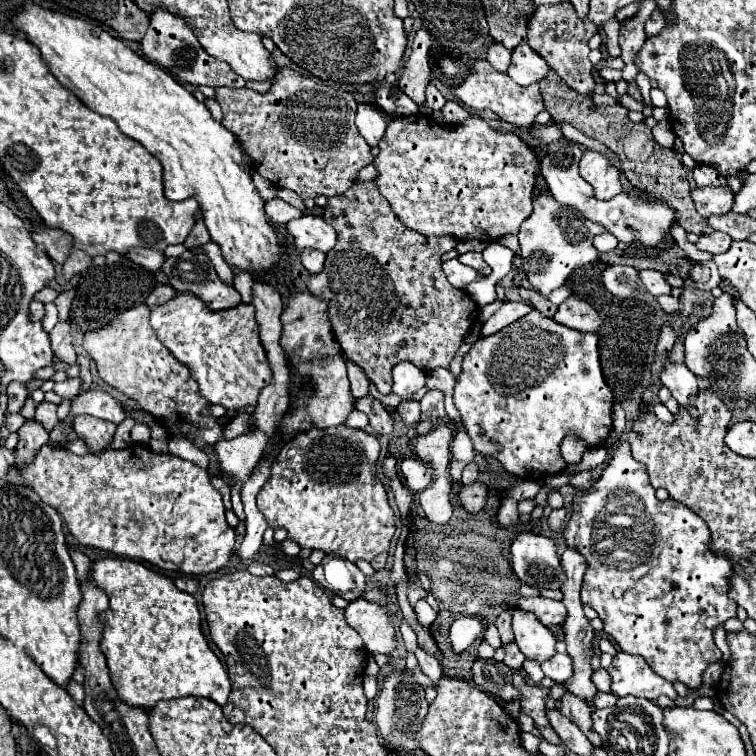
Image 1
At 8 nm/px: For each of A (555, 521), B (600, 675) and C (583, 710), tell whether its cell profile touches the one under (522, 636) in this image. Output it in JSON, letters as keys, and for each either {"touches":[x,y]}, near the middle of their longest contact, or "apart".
{"A":"apart","B":"apart","C":"apart"}

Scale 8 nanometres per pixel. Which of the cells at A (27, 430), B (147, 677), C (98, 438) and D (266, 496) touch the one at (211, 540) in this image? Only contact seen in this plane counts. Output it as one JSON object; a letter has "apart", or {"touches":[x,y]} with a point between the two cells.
{"A":{"touches":[34,459]},"B":{"touches":[126,557]},"C":{"touches":[98,452]},"D":"apart"}

